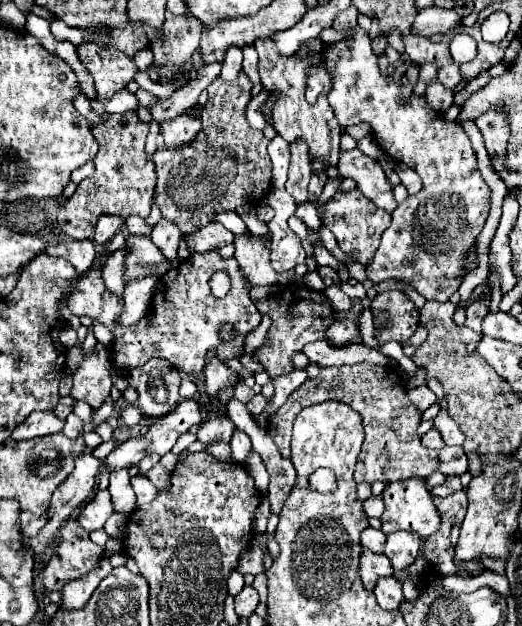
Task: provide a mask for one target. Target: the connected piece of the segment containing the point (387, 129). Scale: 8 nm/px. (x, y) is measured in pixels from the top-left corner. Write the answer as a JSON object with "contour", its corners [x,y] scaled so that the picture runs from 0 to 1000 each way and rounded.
{"contour":[[[682,45],[667,64],[640,70],[628,80],[625,96],[632,102],[632,112],[640,115],[640,134],[636,134],[636,147],[628,150],[628,163],[651,201],[705,195],[732,240],[751,256],[770,259],[782,268],[793,268],[797,278],[812,291],[812,300],[801,310],[782,313],[751,339],[751,358],[736,367],[732,387],[716,406],[716,415],[701,425],[701,444],[713,454],[724,454],[747,444],[766,444],[782,450],[816,479],[839,479],[839,482],[851,479],[854,482],[877,463],[885,450],[885,412],[897,403],[897,393],[904,393],[904,387],[916,380],[927,361],[927,351],[935,345],[935,332],[939,332],[939,319],[935,319],[939,300],[931,297],[931,291],[920,281],[920,272],[912,265],[912,246],[900,233],[900,224],[877,195],[854,195],[843,179],[820,169],[816,157],[789,150],[774,169],[762,169],[766,137],[759,137],[751,125],[736,125],[728,118],[701,48]]]}

